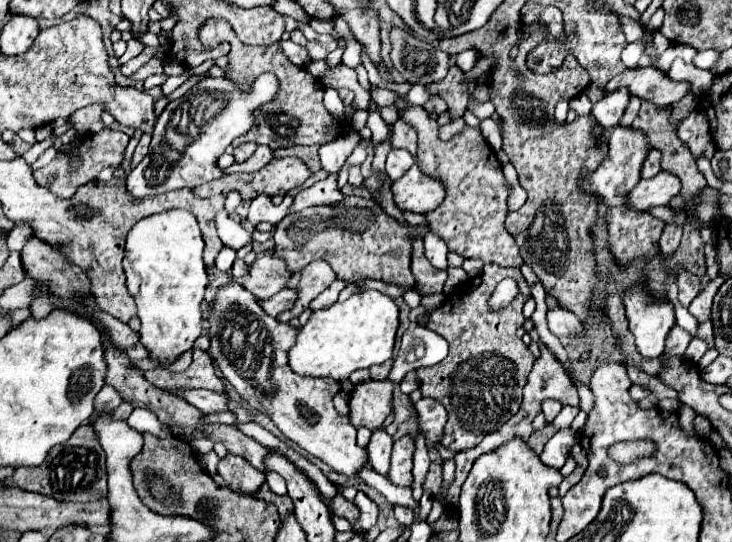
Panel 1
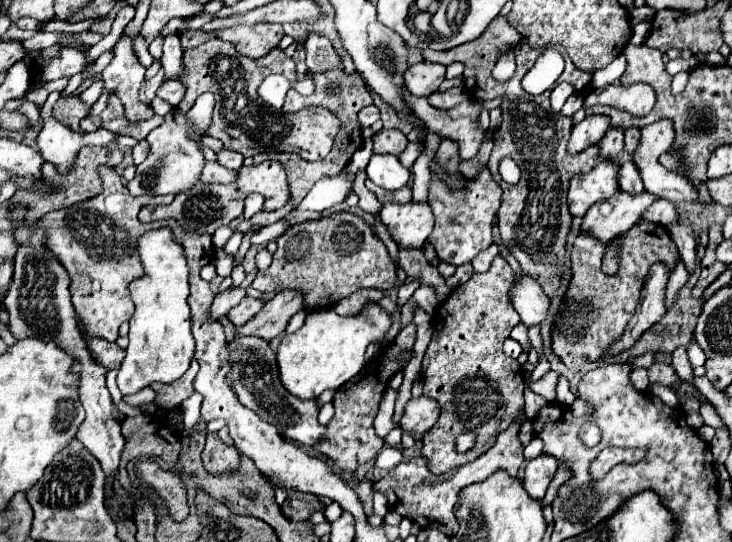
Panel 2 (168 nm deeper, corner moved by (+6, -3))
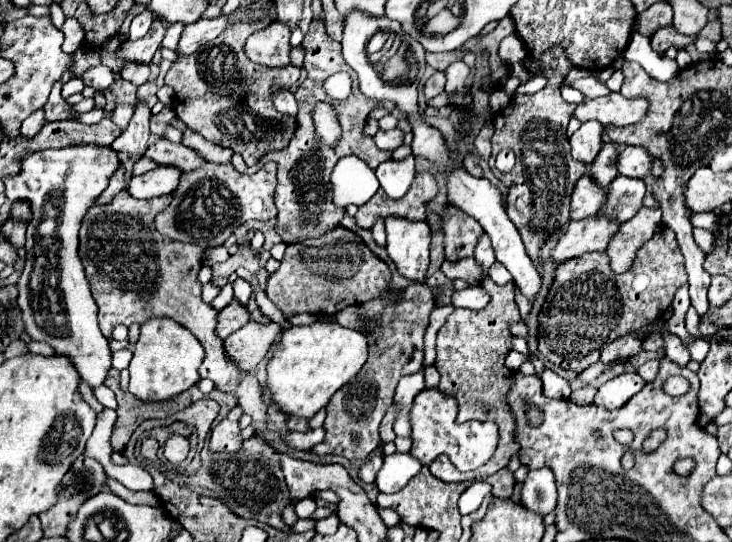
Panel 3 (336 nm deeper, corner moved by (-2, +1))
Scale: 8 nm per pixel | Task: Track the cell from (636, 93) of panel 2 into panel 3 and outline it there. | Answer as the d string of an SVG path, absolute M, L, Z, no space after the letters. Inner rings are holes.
M610 93L608 97L598 99L584 99L574 109L574 117L580 123L586 123L590 119L596 119L606 129L608 125L614 127L626 127L632 123L638 123L648 111L648 101L642 97L626 99L620 93Z

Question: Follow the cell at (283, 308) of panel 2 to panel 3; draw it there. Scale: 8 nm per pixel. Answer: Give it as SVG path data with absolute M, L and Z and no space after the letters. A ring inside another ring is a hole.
M248 321L248 325L234 331L224 341L224 351L228 353L228 357L232 357L232 361L236 361L236 365L240 365L240 369L248 373L264 359L266 351L270 349L272 341L280 331L282 329L278 323L260 325L260 323Z

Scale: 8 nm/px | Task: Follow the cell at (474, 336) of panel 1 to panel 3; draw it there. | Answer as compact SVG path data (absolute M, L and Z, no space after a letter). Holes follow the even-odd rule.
M492 279L482 281L482 287L490 293L490 303L482 311L470 309L454 309L446 323L438 331L436 339L436 363L434 367L440 373L438 389L450 393L458 399L458 423L476 419L476 421L494 421L498 425L498 447L496 453L484 463L480 469L462 473L458 471L447 455L440 455L432 465L430 473L446 483L462 483L462 481L480 481L484 477L494 475L496 471L504 469L514 453L518 453L520 445L514 439L514 417L506 405L506 391L512 385L512 371L504 367L504 359L508 355L510 345L510 331L508 321L520 319L518 305L514 301L514 283L496 285Z

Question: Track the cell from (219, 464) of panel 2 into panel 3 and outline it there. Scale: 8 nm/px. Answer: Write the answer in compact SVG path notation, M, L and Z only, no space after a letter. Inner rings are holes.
M234 407L226 419L222 419L210 437L210 449L212 453L234 453L236 449L240 449L242 445L242 437L240 437L240 427L238 421L242 417L242 409Z

